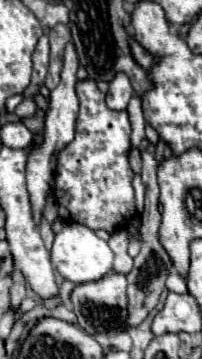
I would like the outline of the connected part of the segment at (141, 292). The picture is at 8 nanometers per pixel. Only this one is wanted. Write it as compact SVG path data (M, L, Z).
M148 146L148 154L142 154L144 160L144 168L142 168L142 182L146 186L146 204L144 204L144 212L142 212L142 250L140 254L134 258L134 268L128 274L128 316L126 316L126 328L134 328L138 326L148 314L150 310L154 310L154 306L158 304L158 298L164 290L164 282L166 276L170 274L172 262L166 254L166 250L160 246L158 242L158 226L160 226L160 212L158 212L158 182L156 182L156 158L154 158L154 146Z

